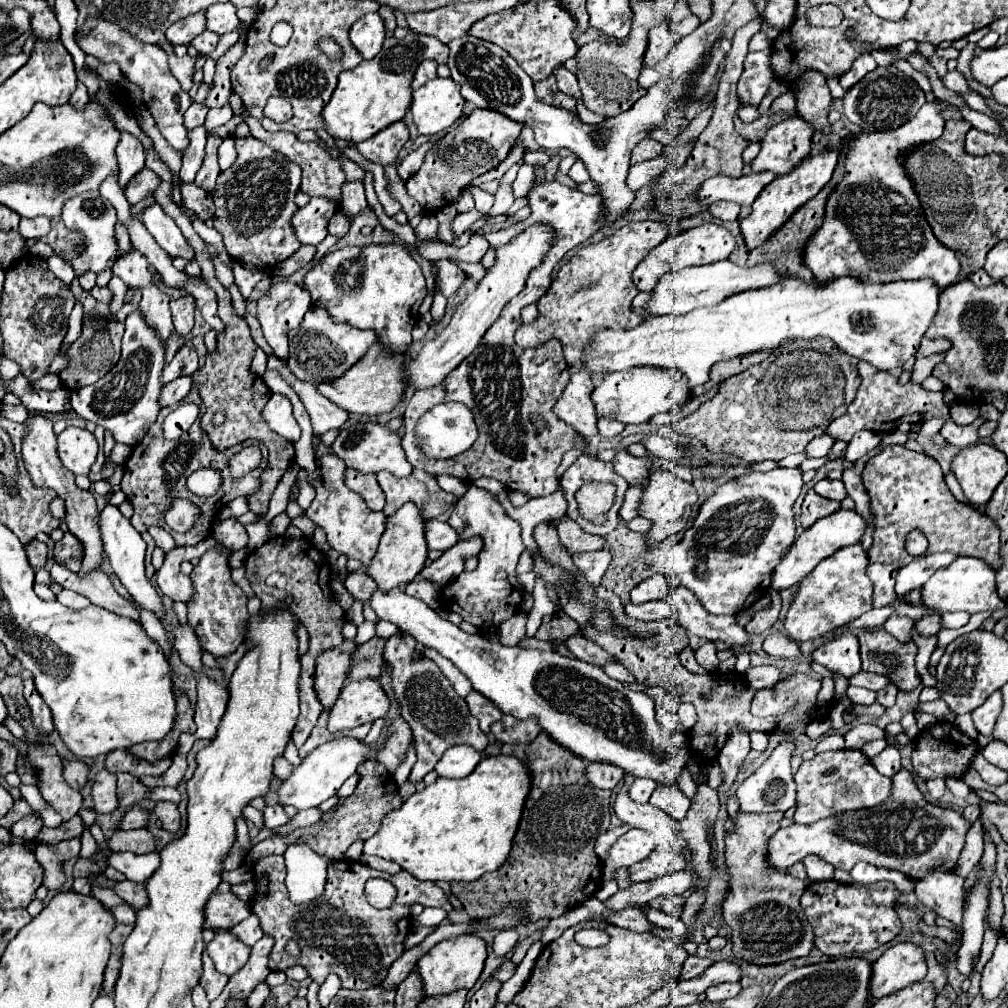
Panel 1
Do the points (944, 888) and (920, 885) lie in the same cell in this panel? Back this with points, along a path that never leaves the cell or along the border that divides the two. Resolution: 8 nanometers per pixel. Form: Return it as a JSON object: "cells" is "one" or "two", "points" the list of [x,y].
{"cells":"one","points":[[932,889]]}

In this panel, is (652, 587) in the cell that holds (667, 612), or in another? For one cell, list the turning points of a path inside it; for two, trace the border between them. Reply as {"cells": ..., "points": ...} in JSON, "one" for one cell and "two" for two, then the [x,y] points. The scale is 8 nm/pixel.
{"cells":"two","points":[[631,602],[634,602],[635,604],[644,604],[645,602],[667,599]]}

